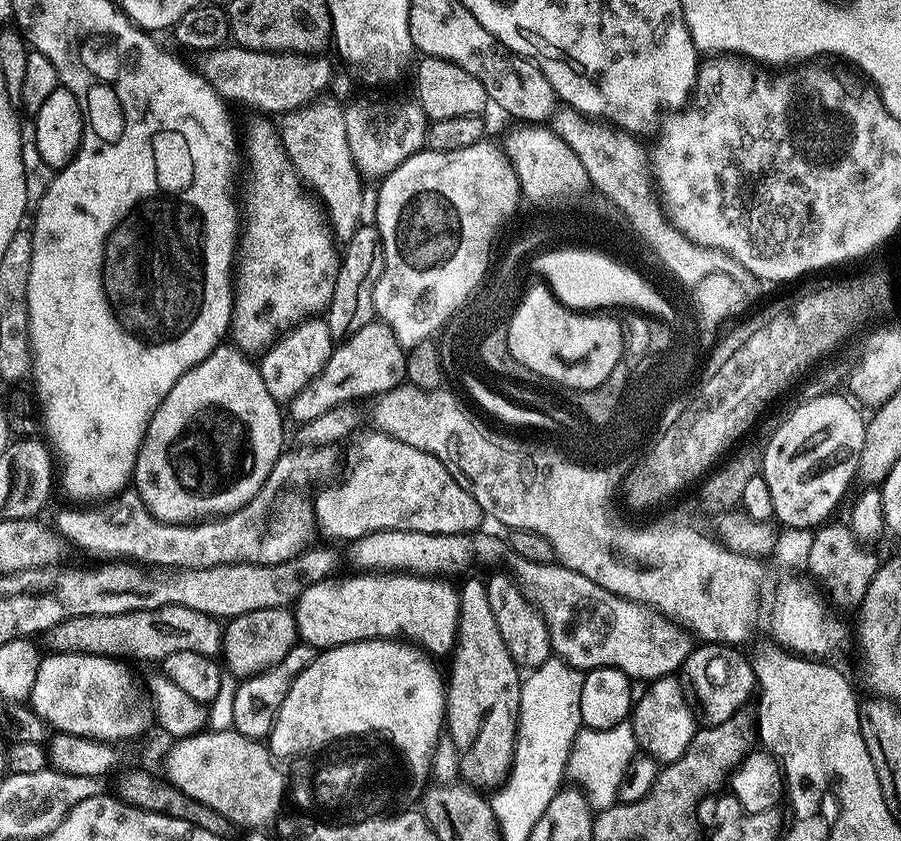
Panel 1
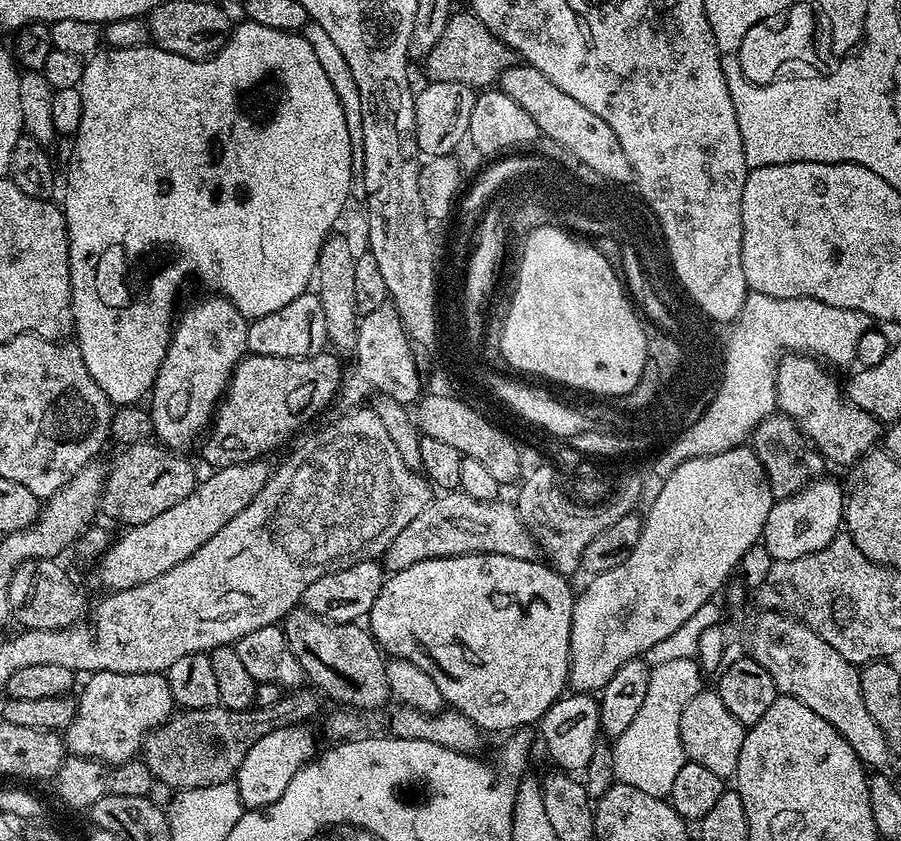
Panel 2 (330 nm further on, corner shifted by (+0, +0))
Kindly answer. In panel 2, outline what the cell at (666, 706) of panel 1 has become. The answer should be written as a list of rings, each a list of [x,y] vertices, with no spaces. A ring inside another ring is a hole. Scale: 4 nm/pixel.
[[[702,690],[698,694],[694,694],[694,698],[690,698],[690,702],[686,702],[686,706],[682,710],[682,718],[680,719],[681,744],[687,759],[698,762],[698,766],[706,766],[706,770],[711,770],[712,773],[719,776],[735,777],[738,754],[742,750],[745,731],[745,725],[740,724],[738,718],[734,718],[734,714],[730,714],[730,710],[726,710],[722,698],[714,690]]]

